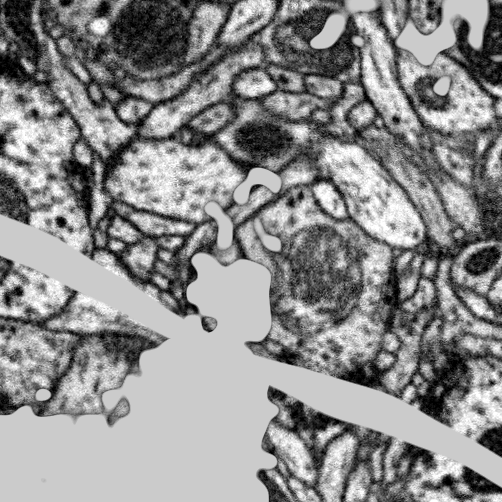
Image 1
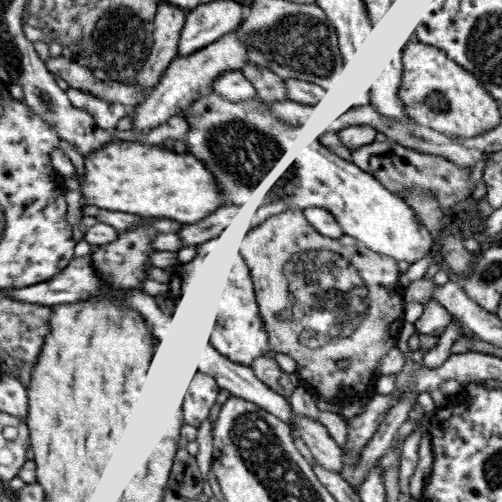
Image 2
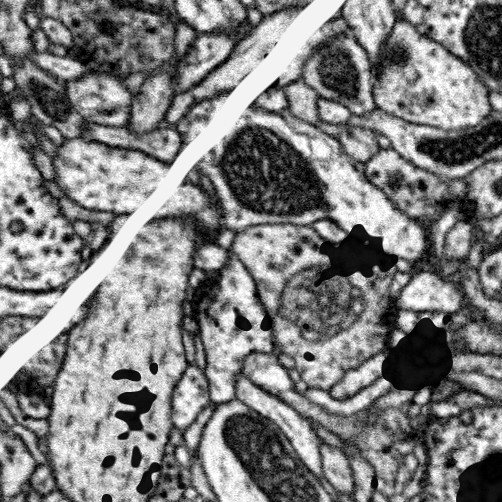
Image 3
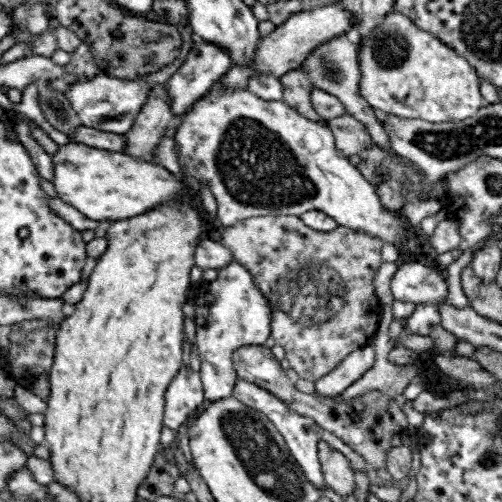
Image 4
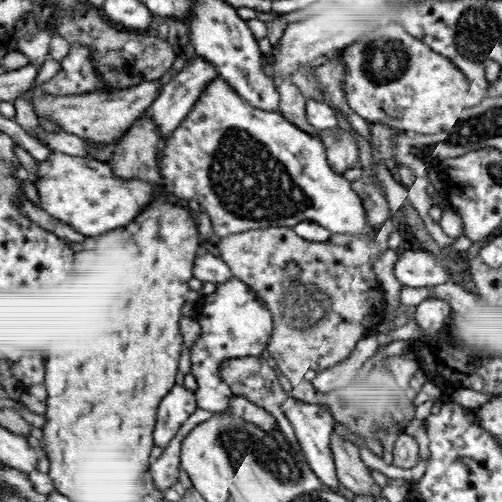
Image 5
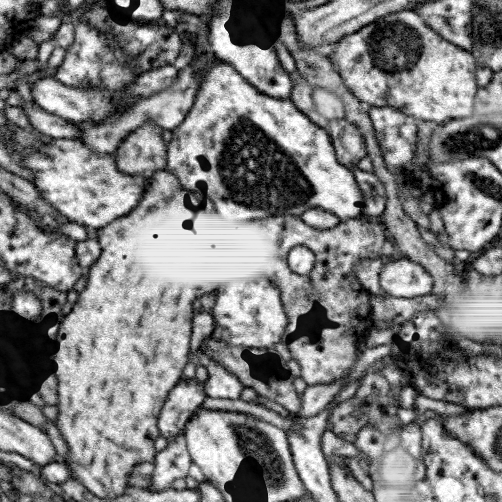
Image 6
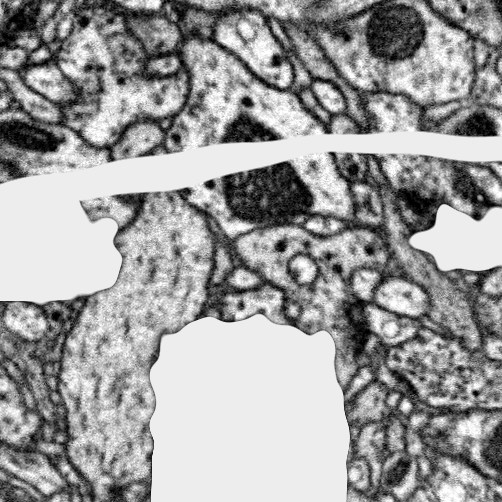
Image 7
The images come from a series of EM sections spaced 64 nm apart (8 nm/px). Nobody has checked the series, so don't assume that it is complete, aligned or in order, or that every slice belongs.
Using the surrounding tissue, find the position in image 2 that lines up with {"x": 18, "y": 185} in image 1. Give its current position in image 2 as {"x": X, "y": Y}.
{"x": 2, "y": 197}

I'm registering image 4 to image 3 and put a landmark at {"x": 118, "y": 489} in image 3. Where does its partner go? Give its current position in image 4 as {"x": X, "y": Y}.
{"x": 111, "y": 482}

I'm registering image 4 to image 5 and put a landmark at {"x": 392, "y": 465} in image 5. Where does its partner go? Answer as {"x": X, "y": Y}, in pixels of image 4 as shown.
{"x": 385, "y": 476}

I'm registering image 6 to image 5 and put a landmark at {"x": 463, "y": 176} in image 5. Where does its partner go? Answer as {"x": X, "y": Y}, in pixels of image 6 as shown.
{"x": 456, "y": 187}

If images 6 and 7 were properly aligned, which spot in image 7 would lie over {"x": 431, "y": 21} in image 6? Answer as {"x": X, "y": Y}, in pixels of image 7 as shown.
{"x": 429, "y": 6}

